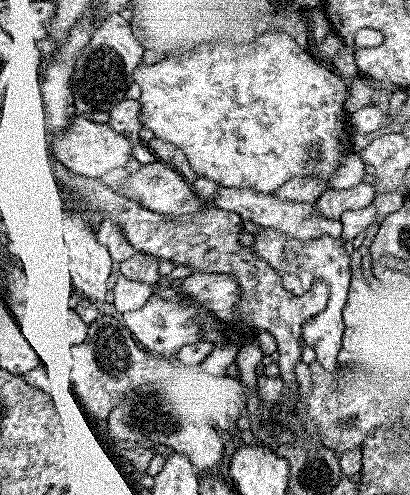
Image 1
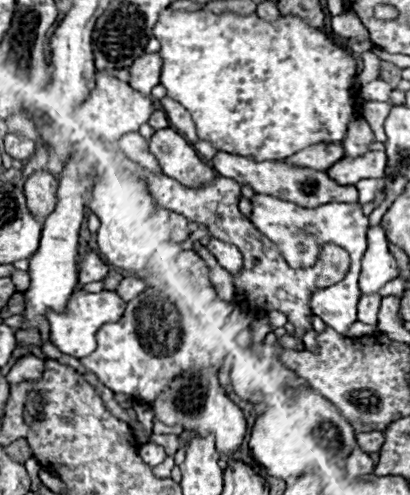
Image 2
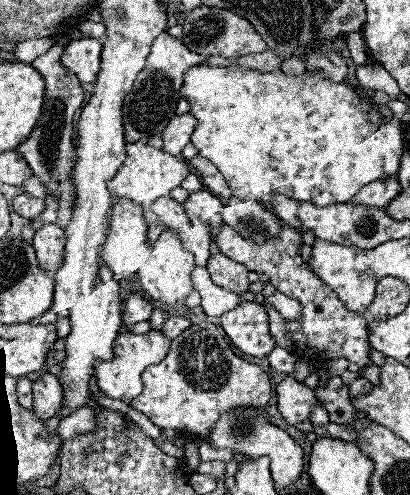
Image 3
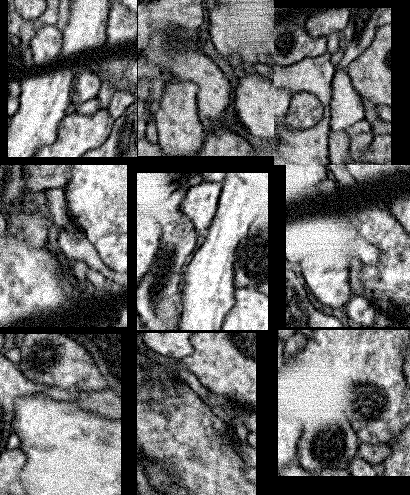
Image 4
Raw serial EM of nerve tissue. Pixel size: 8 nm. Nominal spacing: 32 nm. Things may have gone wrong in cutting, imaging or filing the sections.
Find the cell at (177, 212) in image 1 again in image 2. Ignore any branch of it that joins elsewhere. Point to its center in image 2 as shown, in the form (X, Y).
(176, 157)

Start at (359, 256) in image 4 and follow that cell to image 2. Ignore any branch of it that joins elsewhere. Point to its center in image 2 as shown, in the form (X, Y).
(230, 257)

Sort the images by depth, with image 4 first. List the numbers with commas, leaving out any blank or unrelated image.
4, 3, 2, 1

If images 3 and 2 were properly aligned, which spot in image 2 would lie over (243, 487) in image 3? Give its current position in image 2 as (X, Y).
(190, 461)

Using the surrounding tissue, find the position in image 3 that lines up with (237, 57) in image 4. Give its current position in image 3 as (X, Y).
(306, 420)

